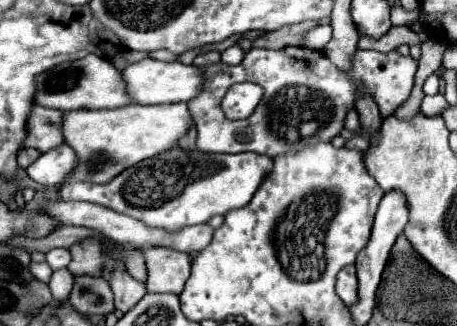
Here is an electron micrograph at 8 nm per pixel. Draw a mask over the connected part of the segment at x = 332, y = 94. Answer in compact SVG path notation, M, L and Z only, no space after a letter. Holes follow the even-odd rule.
M286 47L280 51L274 49L250 49L246 51L244 59L240 65L224 65L224 63L216 63L204 69L206 73L206 89L194 97L194 101L188 103L188 109L194 117L194 121L198 123L198 139L196 139L196 147L204 153L244 153L244 151L254 151L254 153L262 153L268 157L278 157L284 153L296 153L302 151L304 147L312 147L316 143L322 141L332 141L336 135L340 135L342 127L344 127L344 119L346 113L350 109L354 109L356 99L360 97L360 91L364 91L366 95L370 95L376 105L380 107L380 115L386 119L390 115L394 115L394 111L410 97L412 93L412 85L414 85L414 75L416 75L418 63L412 57L404 57L398 51L390 51L390 53L378 53L378 51L356 51L352 57L352 67L350 71L342 71L338 69L326 55L324 51L316 51L316 49L306 49L306 47ZM242 81L250 81L250 83L258 83L264 89L264 97L260 101L260 105L256 107L256 111L248 117L248 119L240 119L240 121L232 121L224 115L220 103L226 95L226 91L234 85L234 83L242 83Z

